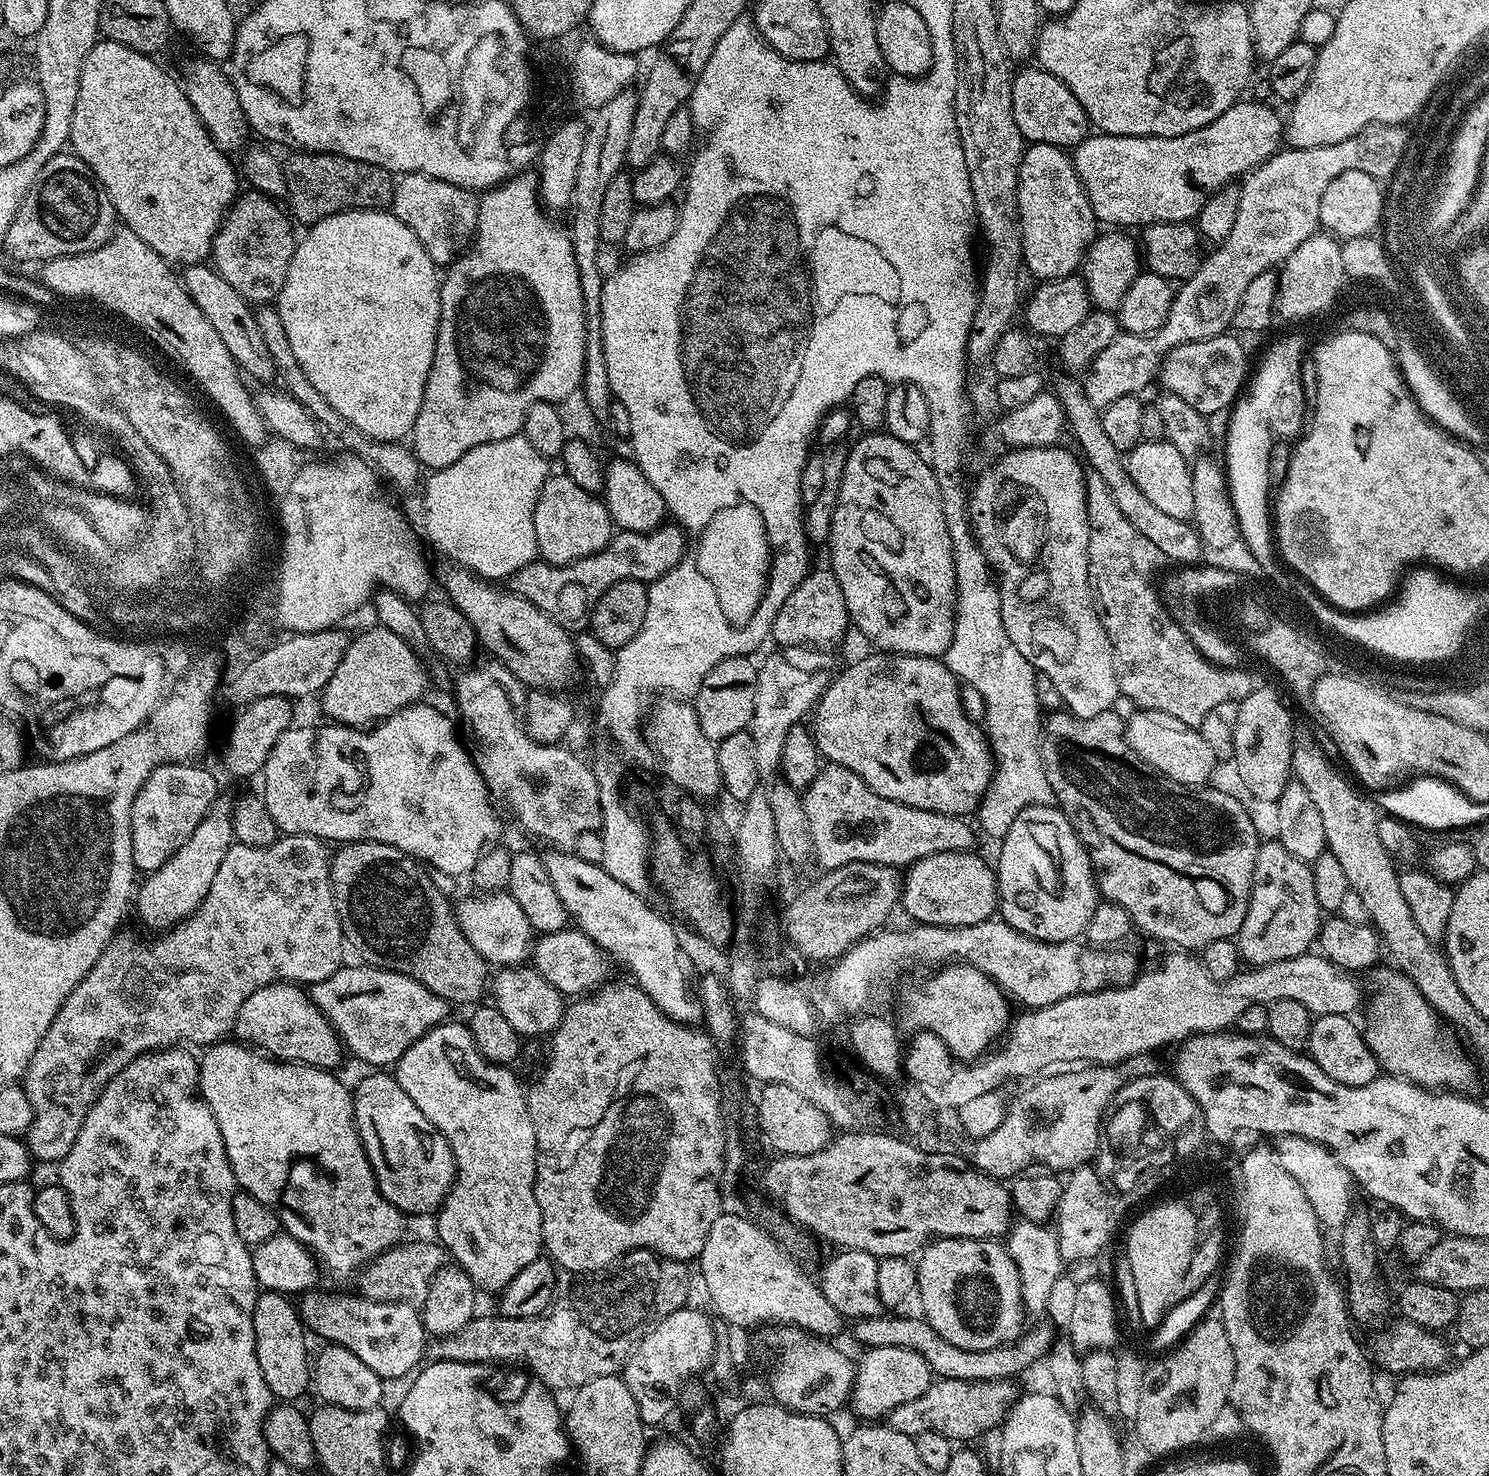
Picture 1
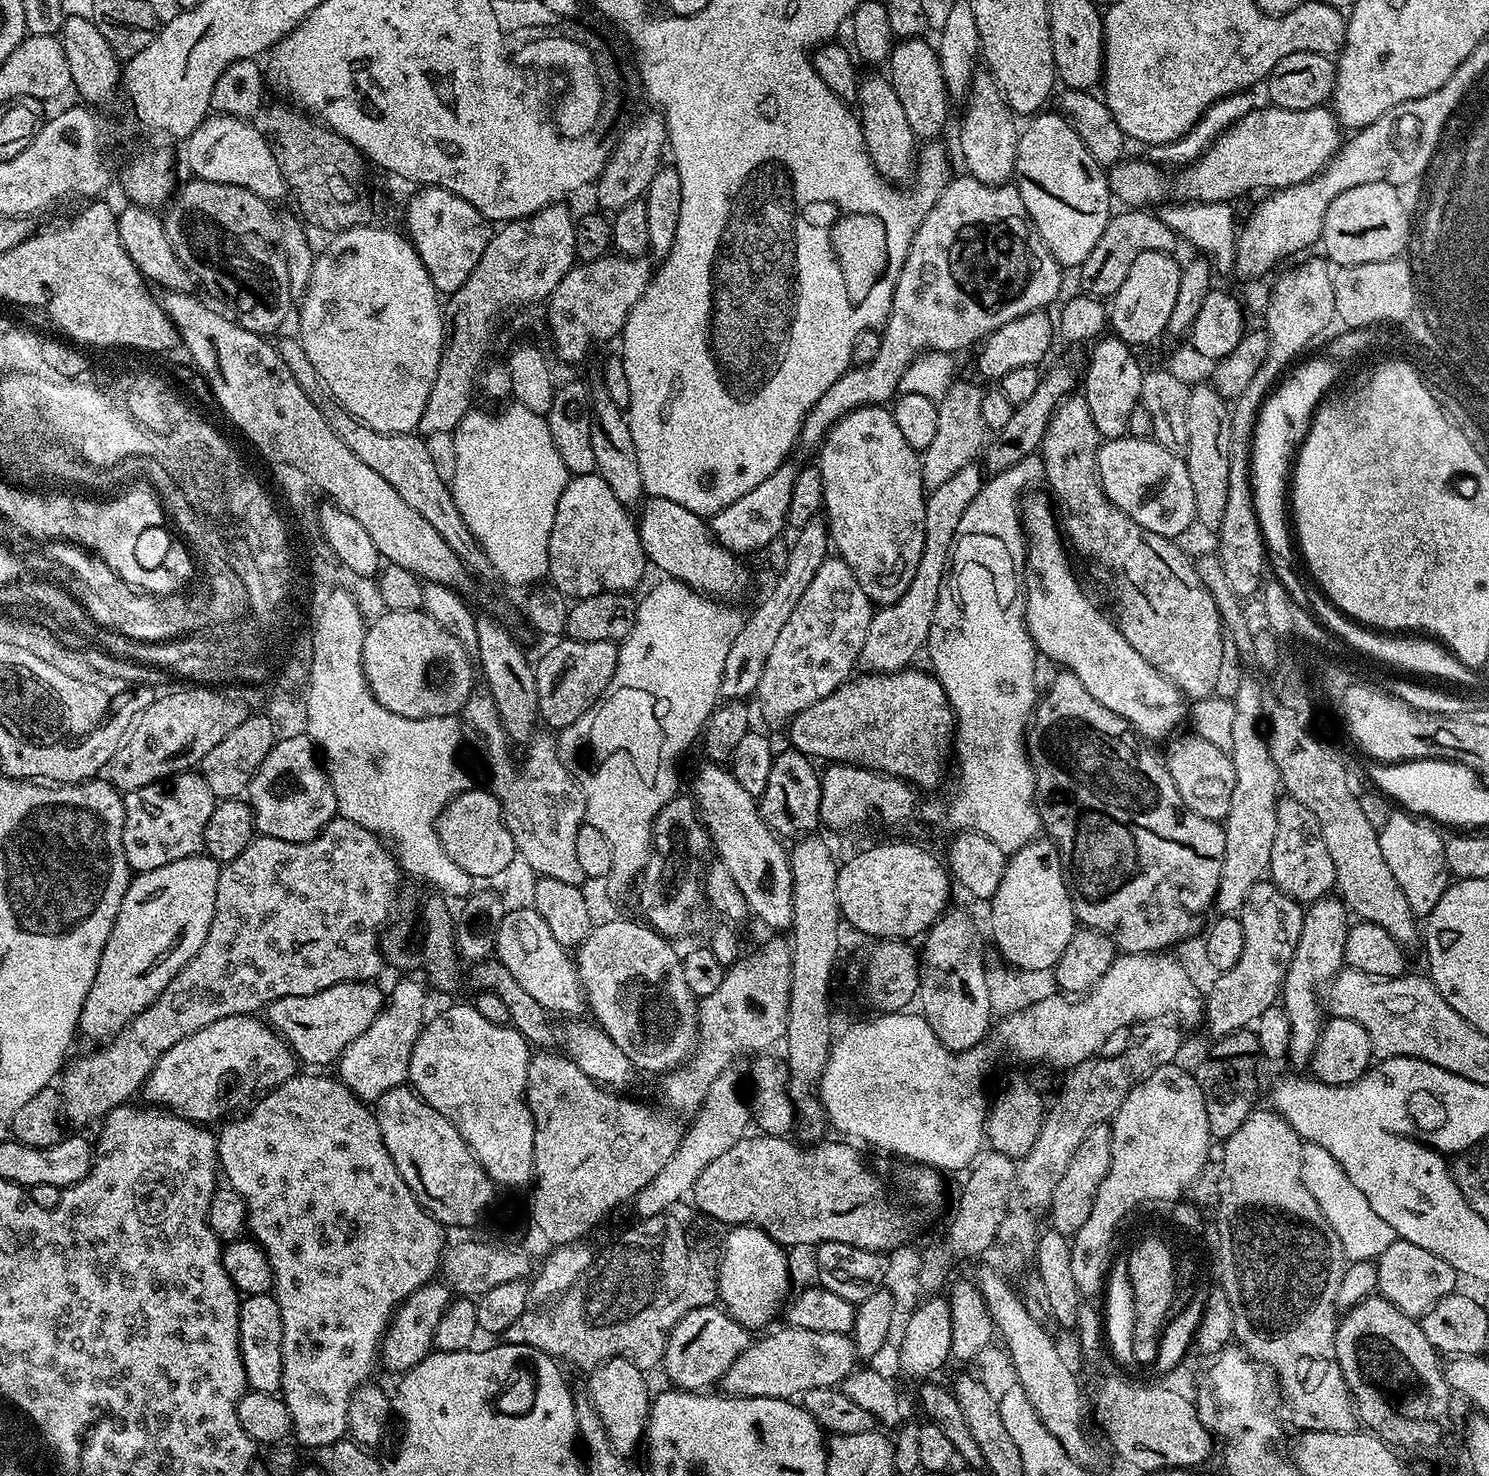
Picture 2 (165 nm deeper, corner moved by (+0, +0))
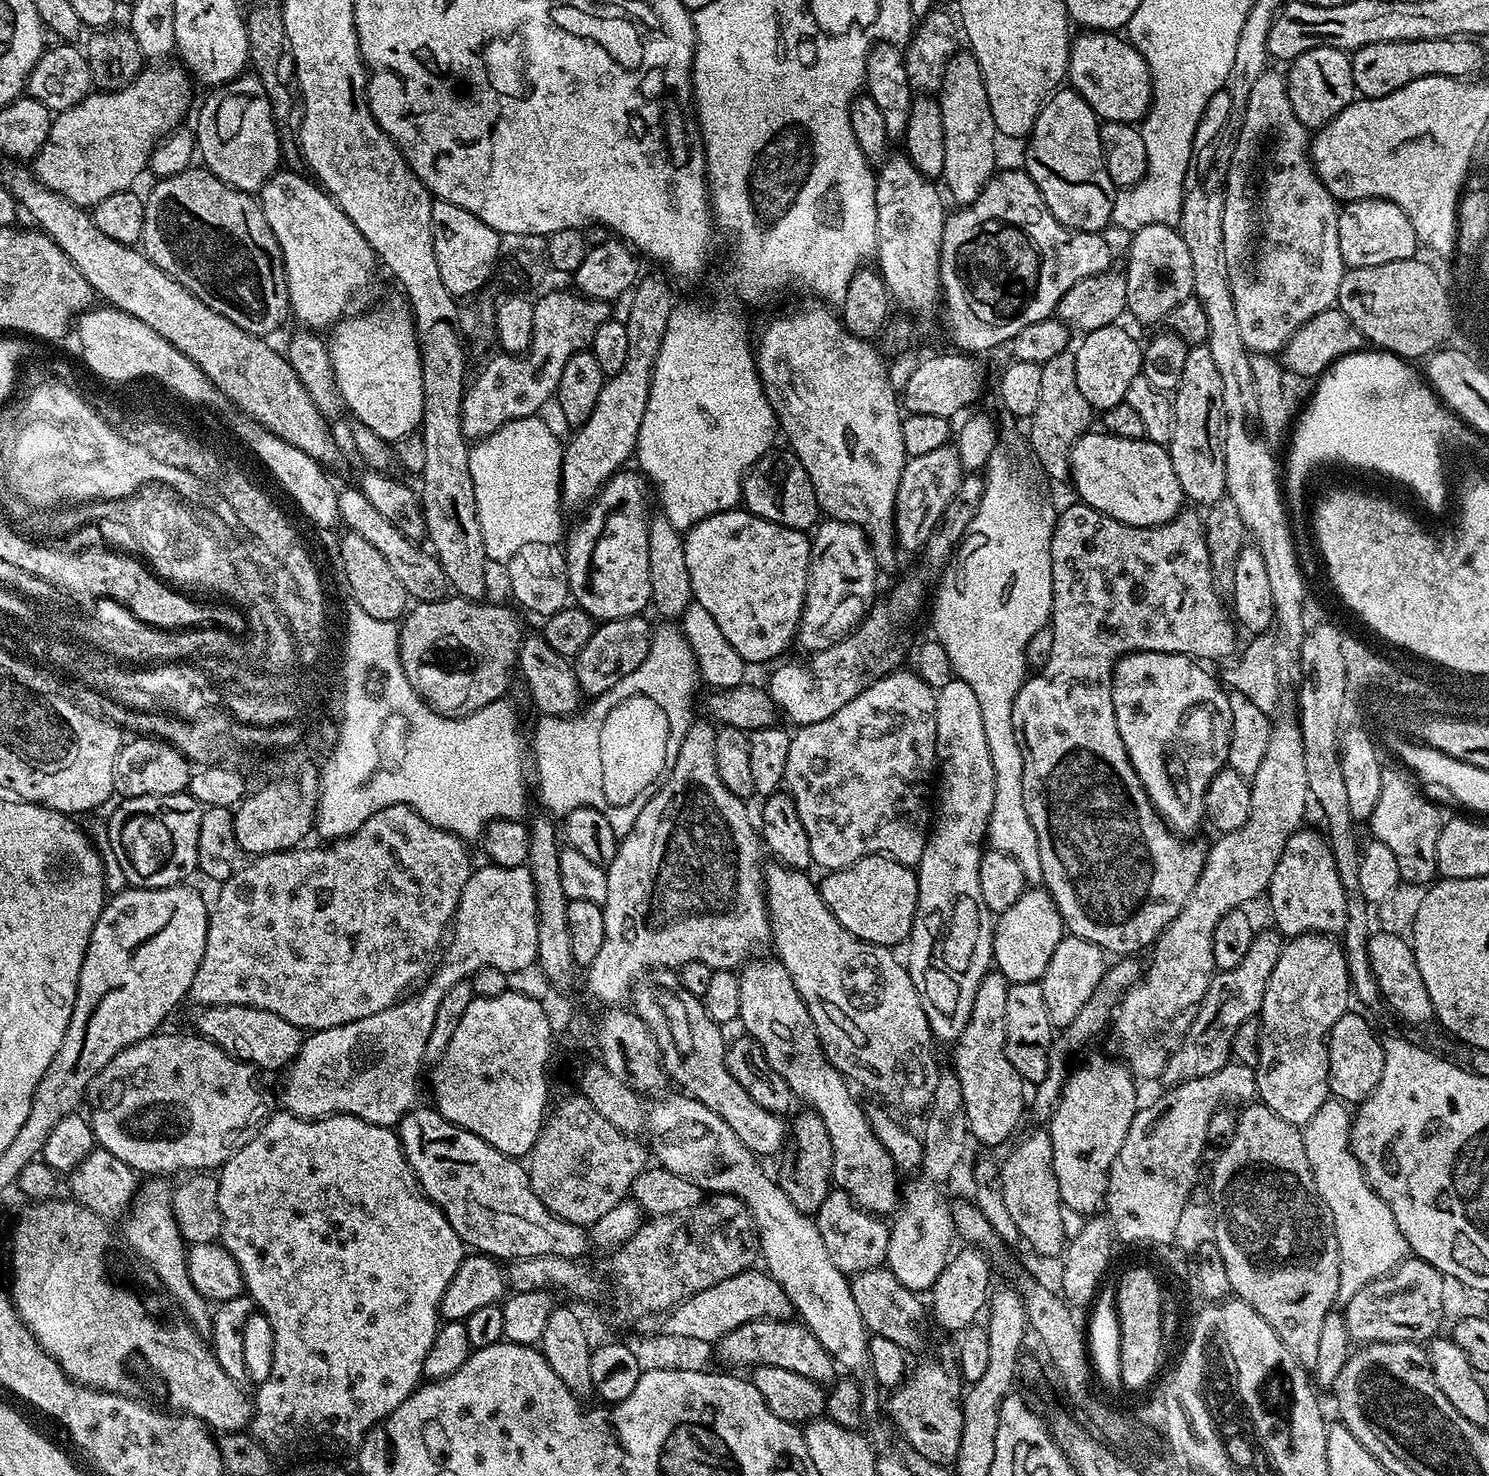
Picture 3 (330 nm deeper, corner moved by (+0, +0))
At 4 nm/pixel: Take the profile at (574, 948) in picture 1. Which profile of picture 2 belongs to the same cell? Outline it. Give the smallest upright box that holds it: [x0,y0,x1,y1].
[574,920,698,1074]

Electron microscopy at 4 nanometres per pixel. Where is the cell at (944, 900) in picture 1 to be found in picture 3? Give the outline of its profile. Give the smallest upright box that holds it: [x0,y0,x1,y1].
[819,855,918,946]

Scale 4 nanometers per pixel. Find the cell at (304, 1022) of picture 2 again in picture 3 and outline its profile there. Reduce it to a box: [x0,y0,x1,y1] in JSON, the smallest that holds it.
[195,1004,305,1070]

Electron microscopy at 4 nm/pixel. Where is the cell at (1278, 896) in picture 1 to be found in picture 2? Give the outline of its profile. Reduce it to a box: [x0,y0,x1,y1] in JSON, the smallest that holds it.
[1203,878,1304,1038]

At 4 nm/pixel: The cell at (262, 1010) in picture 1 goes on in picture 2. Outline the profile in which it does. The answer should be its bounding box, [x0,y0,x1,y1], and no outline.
[142,1015,298,1126]

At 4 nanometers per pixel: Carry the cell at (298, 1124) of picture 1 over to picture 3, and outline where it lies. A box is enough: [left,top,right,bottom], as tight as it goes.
[218,1111,466,1458]

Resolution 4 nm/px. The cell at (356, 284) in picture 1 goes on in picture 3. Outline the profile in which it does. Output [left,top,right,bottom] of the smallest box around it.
[330,303,424,442]

